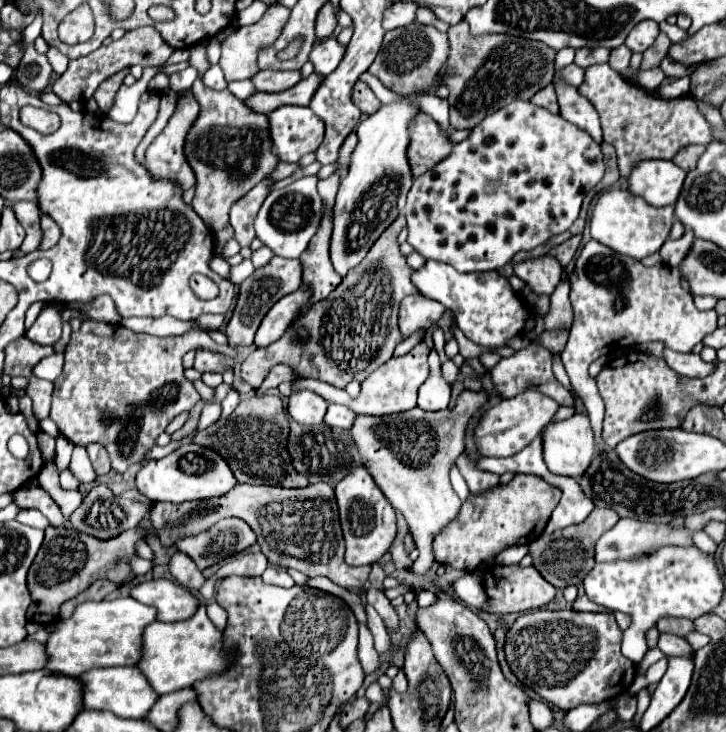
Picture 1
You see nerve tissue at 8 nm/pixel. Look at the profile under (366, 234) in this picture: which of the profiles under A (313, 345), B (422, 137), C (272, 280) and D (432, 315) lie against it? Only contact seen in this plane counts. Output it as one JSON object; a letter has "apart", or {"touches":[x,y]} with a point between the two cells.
{"A":{"touches":[372,244]},"B":{"touches":[410,144]},"C":"apart","D":"apart"}

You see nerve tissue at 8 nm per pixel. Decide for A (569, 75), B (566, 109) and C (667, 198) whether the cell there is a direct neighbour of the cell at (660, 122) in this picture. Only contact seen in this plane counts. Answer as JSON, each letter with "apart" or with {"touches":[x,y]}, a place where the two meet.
{"A":{"touches":[583,78]},"B":{"touches":[595,110]},"C":{"touches":[644,160]}}

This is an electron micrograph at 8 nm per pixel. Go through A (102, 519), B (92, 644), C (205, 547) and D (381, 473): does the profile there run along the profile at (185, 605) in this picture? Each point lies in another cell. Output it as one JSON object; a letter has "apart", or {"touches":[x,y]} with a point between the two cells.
{"A":"apart","B":{"touches":[144,604]},"C":"apart","D":"apart"}

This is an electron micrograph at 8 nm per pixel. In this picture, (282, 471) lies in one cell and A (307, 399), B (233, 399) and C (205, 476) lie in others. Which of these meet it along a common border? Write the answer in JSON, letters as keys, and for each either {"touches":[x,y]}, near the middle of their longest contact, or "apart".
{"A":{"touches":[286,409]},"B":{"touches":[233,410]},"C":{"touches":[219,454]}}

